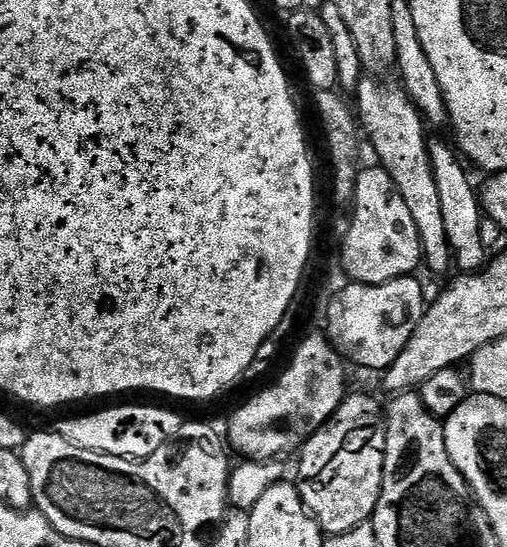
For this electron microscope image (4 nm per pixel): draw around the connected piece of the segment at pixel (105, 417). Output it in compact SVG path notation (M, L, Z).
M110 406L107 410L94 410L91 414L66 418L56 426L56 433L76 444L76 448L88 448L92 452L121 458L147 458L178 435L183 421L183 415L173 414L162 406Z

